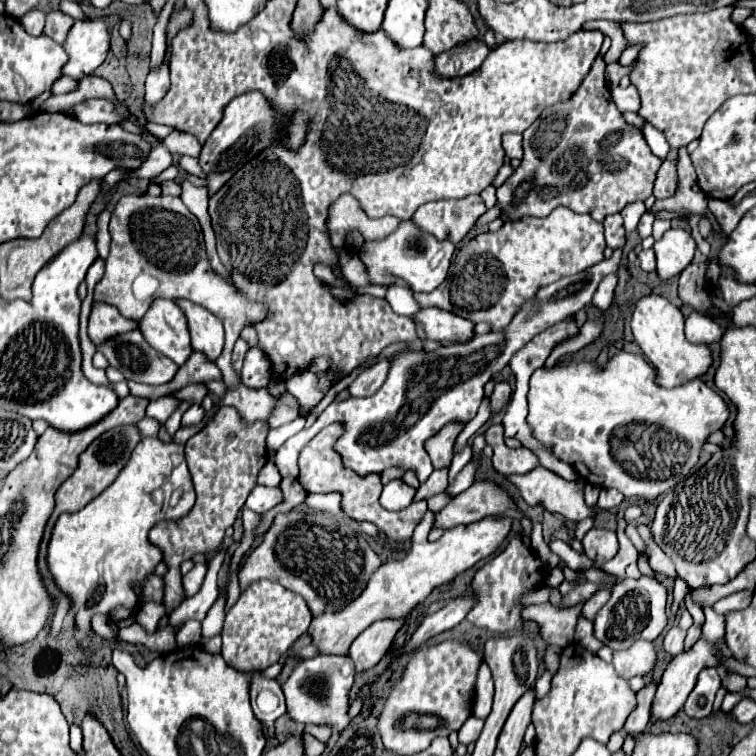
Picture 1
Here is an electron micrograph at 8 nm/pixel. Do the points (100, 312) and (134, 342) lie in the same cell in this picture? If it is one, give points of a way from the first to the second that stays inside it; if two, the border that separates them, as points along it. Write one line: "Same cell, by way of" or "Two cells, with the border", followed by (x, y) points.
Two cells, with the border (97, 347), (102, 346), (102, 344), (108, 342), (110, 338), (115, 338), (117, 335), (127, 334), (129, 331), (139, 329)

